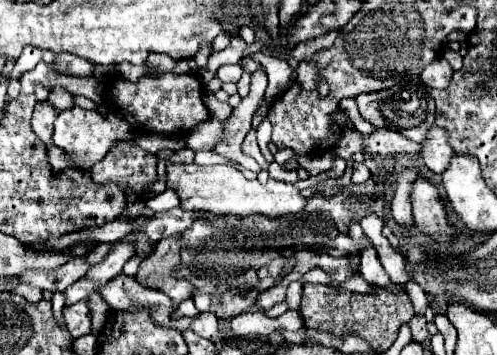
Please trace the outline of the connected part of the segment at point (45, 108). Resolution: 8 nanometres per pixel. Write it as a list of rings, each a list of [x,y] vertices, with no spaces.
[[[42,101],[42,103],[38,103],[34,107],[31,119],[32,131],[44,143],[50,143],[52,141],[52,127],[54,127],[56,115],[58,115],[58,111],[54,111],[54,107],[48,101]]]

